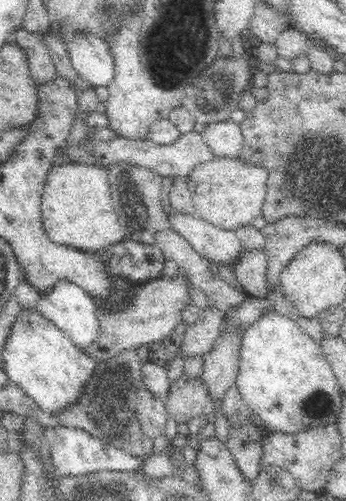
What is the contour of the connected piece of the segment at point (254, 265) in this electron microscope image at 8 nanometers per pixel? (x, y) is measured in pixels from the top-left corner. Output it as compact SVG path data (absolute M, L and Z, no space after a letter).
M251 250L242 258L242 262L234 267L235 275L252 297L267 300L274 294L274 285L267 277L267 257L262 250Z

